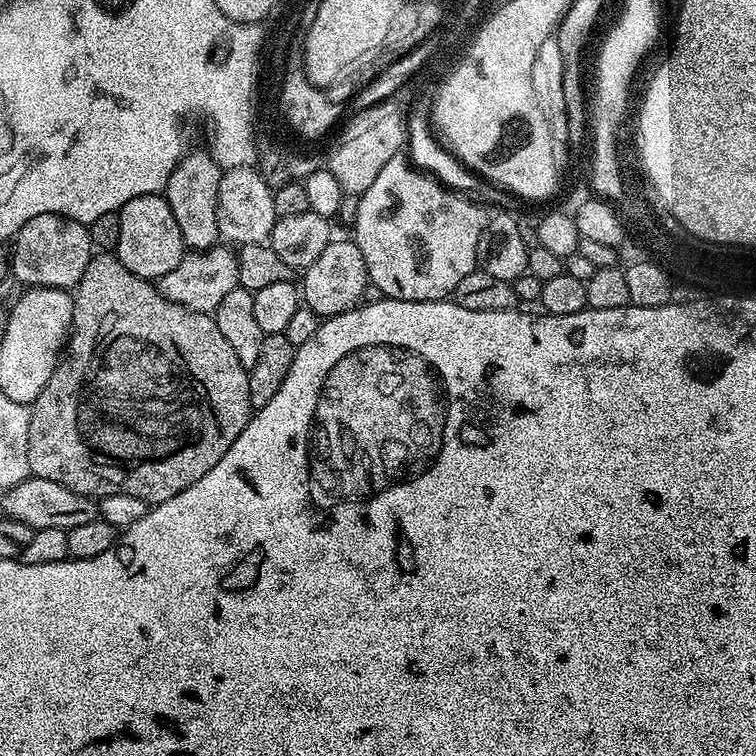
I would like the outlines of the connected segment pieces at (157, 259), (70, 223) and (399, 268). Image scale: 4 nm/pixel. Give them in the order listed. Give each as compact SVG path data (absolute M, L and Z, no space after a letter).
M146 194L130 198L119 210L120 229L118 246L114 255L134 274L143 280L159 282L186 255L182 230L178 230L178 221L174 219L174 210L170 210L168 199L162 194Z
M38 214L18 230L10 244L11 275L20 286L28 288L75 289L86 266L92 260L94 249L87 227L76 220L67 220L55 214Z
M401 154L390 158L390 162L386 162L386 166L382 166L378 178L374 178L370 190L360 193L360 201L358 202L358 212L354 223L354 239L358 250L362 250L362 258L366 258L366 270L368 271L368 279L374 286L378 286L378 290L382 290L382 294L389 300L442 300L447 301L451 297L452 292L458 286L458 282L462 282L462 278L466 278L466 274L477 271L476 263L476 247L478 246L478 238L484 229L484 221L486 212L483 212L476 204L471 204L471 199L465 198L459 191L453 191L449 187L445 187L437 179L433 178L425 171L413 166L407 155Z

